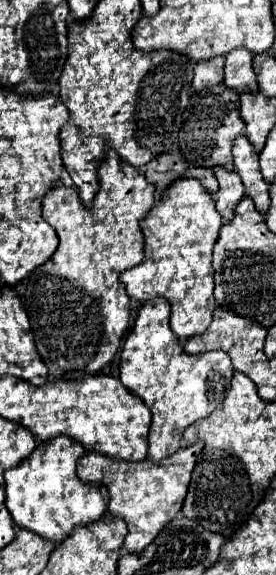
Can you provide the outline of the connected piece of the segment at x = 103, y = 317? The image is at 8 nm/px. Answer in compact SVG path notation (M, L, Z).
M108 153L104 157L104 161L100 163L98 167L98 179L100 179L100 189L96 194L96 199L91 209L86 209L78 197L78 193L74 189L66 189L66 187L56 187L54 191L48 193L48 197L44 197L42 201L42 217L54 227L54 231L58 233L58 239L60 239L60 245L56 249L56 253L52 255L50 261L46 261L40 269L36 269L24 283L24 309L30 317L30 325L32 325L32 333L34 333L34 339L36 339L36 349L42 357L42 361L46 363L48 371L50 371L50 379L58 381L58 379L82 379L86 375L98 375L102 373L102 367L106 367L112 357L116 355L116 351L120 349L120 343L122 343L122 337L124 333L128 331L128 325L130 325L130 299L126 295L126 289L120 281L120 275L136 265L140 265L144 261L144 237L142 237L142 231L140 231L140 219L144 219L148 215L148 211L152 209L154 205L154 189L152 189L152 183L146 181L144 173L138 171L138 169L132 169L132 165L124 163L124 159L120 159L116 153Z

